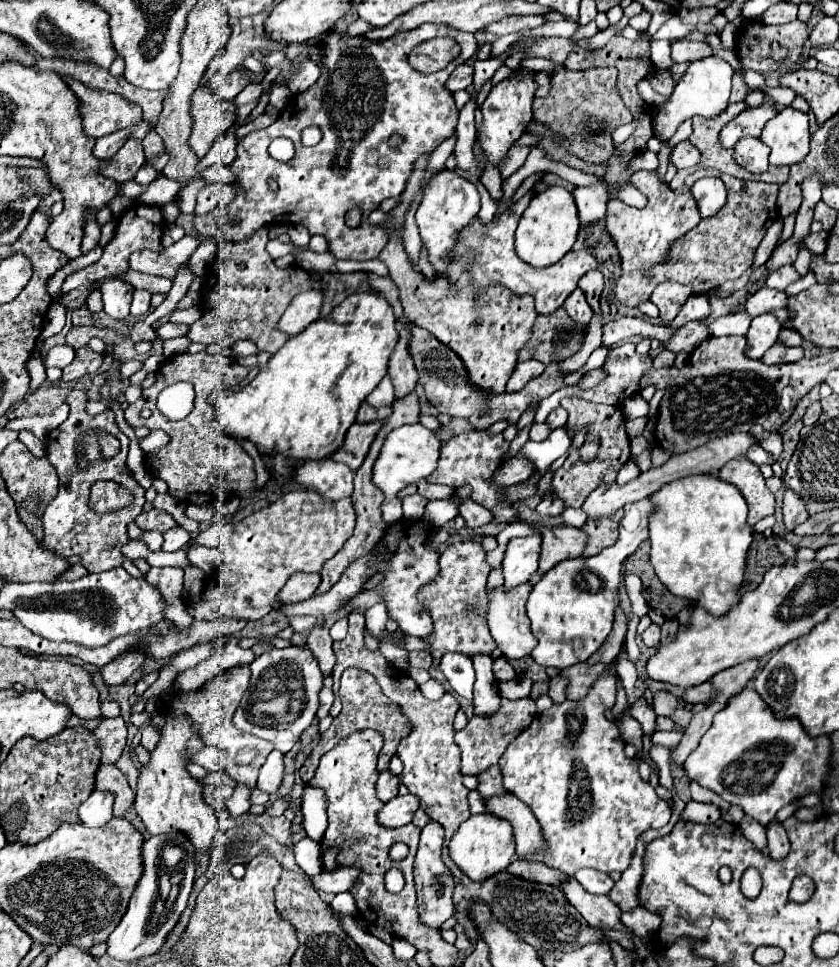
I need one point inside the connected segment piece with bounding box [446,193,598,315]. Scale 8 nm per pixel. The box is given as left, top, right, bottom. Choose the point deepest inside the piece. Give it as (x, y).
(484, 256)

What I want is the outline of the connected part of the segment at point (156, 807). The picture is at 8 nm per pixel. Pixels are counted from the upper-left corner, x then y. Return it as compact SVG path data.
M166 717L166 725L158 747L150 755L150 763L142 767L138 779L138 795L134 809L144 821L150 835L162 835L170 831L184 833L194 845L196 853L208 853L212 839L218 831L214 809L202 799L202 785L184 769L188 755L202 749L202 741L190 733L190 721L186 717Z

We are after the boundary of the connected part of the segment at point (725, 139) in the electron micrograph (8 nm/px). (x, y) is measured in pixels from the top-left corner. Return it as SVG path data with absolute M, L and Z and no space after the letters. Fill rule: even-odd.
M762 103L760 107L754 107L754 109L746 109L742 111L736 119L732 119L720 133L720 141L726 149L732 149L732 145L744 137L744 135L750 135L750 137L760 137L766 121L770 121L774 115L778 115L778 109L770 103Z

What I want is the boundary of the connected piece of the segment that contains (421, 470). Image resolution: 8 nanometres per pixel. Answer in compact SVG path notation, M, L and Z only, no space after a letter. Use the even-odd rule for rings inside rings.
M420 423L396 427L386 435L380 455L372 467L372 483L384 491L385 499L381 505L381 511L382 518L388 525L400 521L403 517L402 500L397 496L398 491L404 489L406 485L426 479L436 469L436 463L440 457L440 447L442 445L434 437L434 433L426 427L422 427ZM386 467L398 467L398 469L386 469Z

